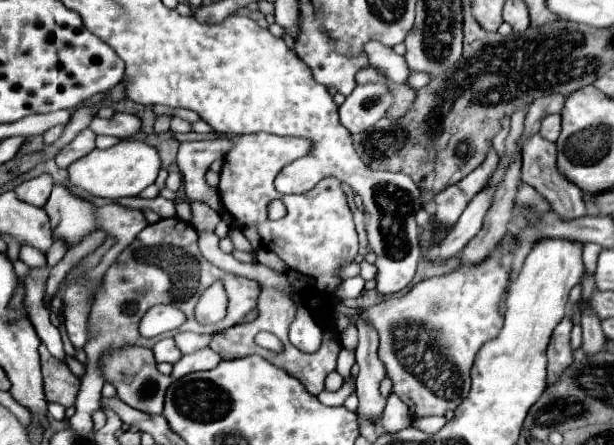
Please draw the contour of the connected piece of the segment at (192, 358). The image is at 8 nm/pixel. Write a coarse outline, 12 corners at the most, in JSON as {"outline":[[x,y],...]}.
{"outline":[[206,349],[182,355],[172,377],[212,369],[220,357]]}

